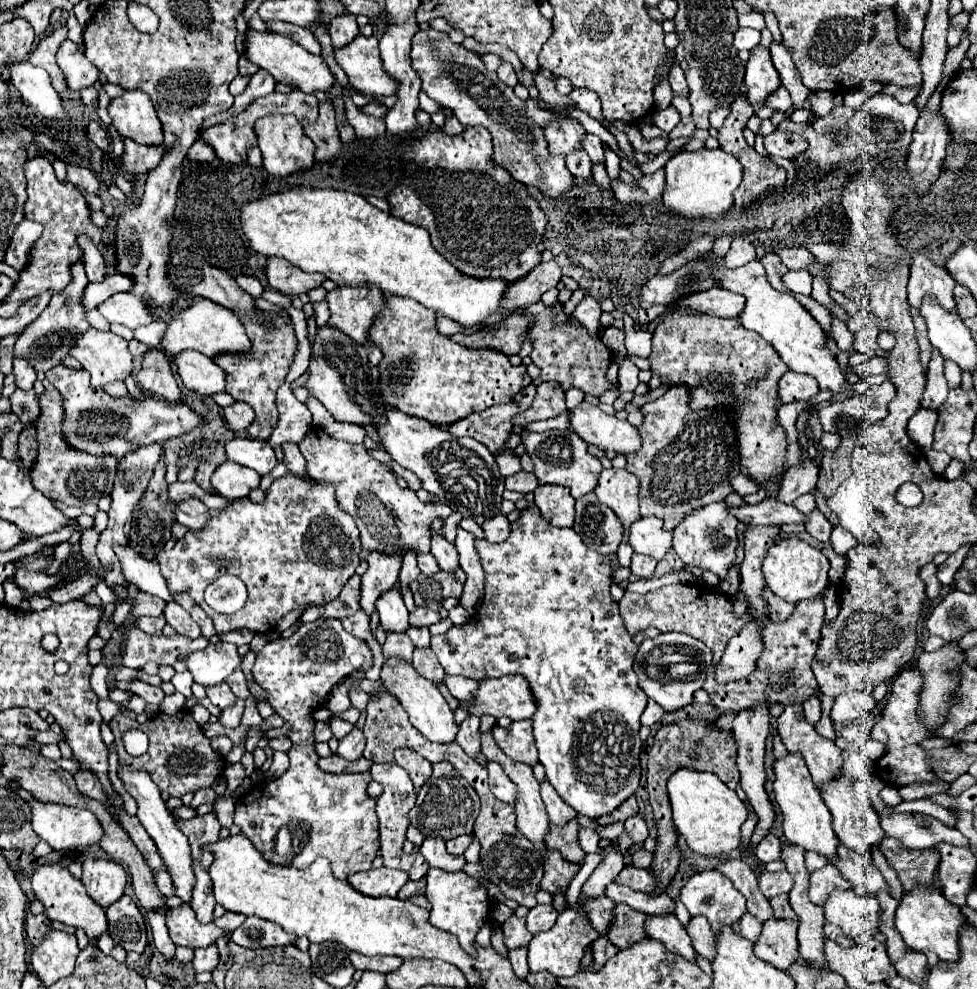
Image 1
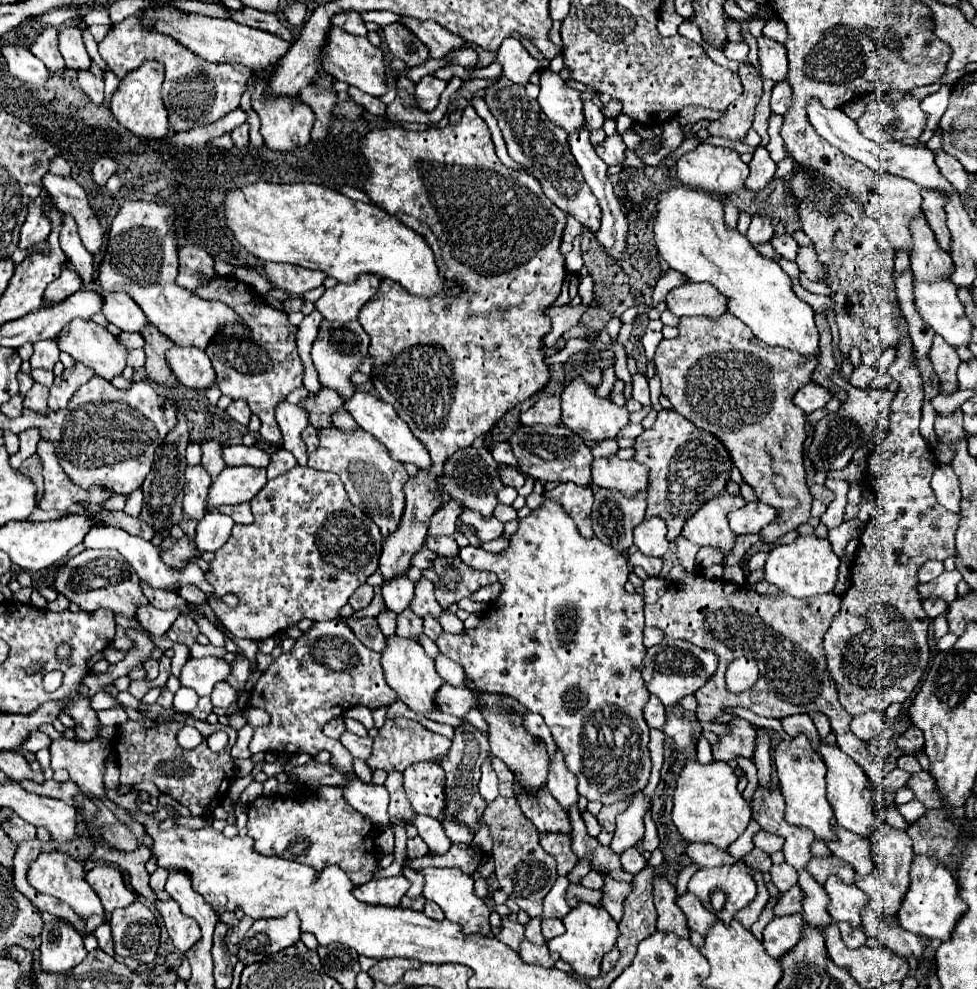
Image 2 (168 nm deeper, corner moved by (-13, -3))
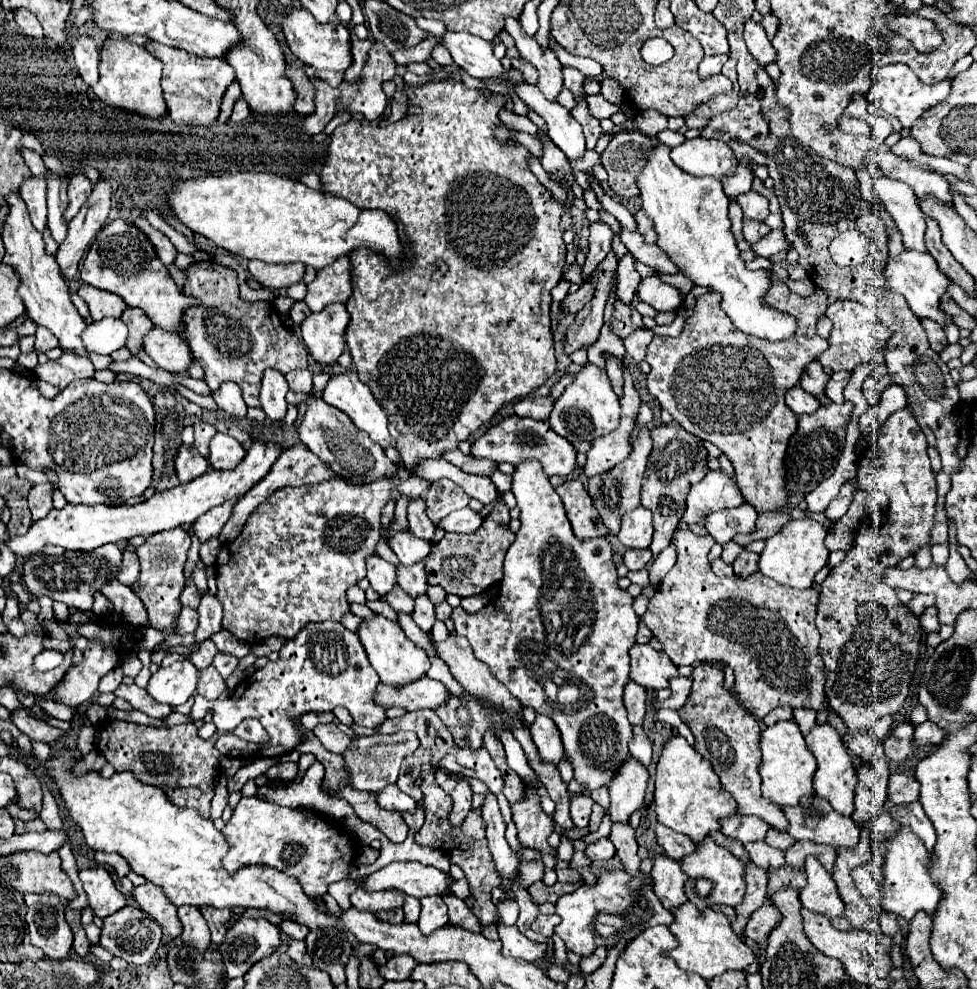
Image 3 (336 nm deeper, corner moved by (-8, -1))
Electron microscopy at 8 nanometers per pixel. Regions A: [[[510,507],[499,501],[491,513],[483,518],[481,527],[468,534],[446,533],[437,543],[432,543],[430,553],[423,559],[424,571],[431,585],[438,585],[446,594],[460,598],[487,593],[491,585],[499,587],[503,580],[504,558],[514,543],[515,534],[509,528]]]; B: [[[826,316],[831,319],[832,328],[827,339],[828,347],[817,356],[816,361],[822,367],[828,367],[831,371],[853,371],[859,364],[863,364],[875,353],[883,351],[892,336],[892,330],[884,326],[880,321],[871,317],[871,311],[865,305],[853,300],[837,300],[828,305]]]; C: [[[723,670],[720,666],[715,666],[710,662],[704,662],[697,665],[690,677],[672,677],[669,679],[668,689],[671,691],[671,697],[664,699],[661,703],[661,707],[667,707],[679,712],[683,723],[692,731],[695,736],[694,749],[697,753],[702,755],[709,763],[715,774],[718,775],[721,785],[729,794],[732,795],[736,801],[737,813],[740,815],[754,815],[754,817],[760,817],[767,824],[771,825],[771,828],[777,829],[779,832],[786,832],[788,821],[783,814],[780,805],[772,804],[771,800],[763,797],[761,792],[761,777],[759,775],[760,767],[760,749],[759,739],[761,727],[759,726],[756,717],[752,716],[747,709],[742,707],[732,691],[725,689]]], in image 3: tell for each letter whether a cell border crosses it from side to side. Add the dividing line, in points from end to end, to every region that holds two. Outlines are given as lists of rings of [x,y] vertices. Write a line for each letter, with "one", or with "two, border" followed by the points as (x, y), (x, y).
A: one
B: one
C: two, border (691, 676), (690, 690), (678, 711)

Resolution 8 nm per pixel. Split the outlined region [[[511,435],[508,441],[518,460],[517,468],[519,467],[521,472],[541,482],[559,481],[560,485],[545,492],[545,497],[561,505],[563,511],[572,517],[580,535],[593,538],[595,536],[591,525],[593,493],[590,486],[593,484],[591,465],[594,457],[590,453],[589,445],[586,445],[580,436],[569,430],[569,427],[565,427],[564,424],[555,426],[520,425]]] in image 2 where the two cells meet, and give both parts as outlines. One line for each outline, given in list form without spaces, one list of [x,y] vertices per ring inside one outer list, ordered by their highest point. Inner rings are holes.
[[[564,424],[555,426],[520,425],[511,435],[508,441],[518,460],[517,468],[519,467],[524,474],[541,482],[572,482],[582,487],[590,487],[593,484],[591,465],[594,457],[590,453],[591,448]]]
[[[560,483],[551,491],[544,493],[547,499],[560,504],[563,511],[572,517],[578,532],[583,537],[593,538],[591,525],[591,509],[593,507],[593,493],[591,487],[582,487],[576,483]]]

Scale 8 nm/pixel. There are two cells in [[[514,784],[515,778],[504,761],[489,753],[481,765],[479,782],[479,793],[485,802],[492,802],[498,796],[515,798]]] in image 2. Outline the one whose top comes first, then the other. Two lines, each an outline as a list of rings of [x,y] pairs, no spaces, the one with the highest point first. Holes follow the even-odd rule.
[[[488,754],[483,765],[481,765],[481,778],[479,782],[479,793],[484,797],[485,802],[492,802],[499,796],[496,770],[493,770],[494,755]]]
[[[494,758],[493,770],[496,770],[497,778],[499,780],[499,796],[515,798],[515,791],[513,788],[515,778],[513,777],[512,772],[510,772],[510,769],[508,769],[508,766],[504,764],[504,761]]]

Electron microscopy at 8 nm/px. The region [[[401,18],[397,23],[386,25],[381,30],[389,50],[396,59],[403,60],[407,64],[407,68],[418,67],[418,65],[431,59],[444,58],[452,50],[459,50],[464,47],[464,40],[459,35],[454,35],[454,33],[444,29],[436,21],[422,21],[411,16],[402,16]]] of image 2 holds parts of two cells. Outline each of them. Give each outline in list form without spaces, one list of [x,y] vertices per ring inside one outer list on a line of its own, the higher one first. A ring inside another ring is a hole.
[[[402,16],[401,18],[397,24],[409,28],[410,32],[417,39],[420,39],[421,43],[424,43],[433,59],[444,58],[452,50],[464,47],[464,40],[459,35],[454,35],[454,33],[444,29],[436,21],[422,21],[411,16]]]
[[[394,22],[381,30],[389,50],[396,59],[403,60],[407,68],[418,67],[433,59],[424,43],[421,43],[406,26]]]

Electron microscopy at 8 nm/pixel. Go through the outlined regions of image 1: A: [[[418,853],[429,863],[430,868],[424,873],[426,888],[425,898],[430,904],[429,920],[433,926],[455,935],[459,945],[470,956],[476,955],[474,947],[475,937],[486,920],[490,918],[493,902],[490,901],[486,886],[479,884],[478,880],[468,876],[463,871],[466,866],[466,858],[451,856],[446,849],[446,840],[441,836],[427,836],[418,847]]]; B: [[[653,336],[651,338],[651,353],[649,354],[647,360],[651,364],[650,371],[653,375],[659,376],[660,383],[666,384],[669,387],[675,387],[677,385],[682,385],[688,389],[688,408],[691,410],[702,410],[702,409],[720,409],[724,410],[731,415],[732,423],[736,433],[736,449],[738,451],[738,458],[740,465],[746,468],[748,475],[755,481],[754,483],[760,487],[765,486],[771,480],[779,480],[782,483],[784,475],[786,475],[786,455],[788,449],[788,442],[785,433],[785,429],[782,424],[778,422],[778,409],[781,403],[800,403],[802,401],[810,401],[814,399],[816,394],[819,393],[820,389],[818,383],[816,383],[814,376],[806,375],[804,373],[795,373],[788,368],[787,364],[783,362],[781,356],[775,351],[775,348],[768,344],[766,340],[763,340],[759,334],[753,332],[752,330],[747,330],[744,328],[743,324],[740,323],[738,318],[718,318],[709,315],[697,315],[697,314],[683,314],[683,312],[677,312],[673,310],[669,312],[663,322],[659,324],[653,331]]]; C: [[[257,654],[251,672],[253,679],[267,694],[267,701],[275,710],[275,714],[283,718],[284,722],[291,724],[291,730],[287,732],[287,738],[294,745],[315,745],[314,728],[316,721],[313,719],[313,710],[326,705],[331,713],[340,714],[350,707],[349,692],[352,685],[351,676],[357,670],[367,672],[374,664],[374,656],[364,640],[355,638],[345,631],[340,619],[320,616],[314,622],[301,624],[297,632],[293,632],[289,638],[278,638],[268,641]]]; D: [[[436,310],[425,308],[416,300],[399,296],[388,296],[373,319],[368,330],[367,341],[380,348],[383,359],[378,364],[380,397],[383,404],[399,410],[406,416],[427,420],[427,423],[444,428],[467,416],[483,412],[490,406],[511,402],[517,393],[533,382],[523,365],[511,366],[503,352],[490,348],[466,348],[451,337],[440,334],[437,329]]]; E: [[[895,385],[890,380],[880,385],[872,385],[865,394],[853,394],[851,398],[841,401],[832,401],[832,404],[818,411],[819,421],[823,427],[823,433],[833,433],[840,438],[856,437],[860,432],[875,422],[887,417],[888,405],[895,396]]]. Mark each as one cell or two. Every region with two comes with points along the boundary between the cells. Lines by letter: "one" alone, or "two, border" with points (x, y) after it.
A: two, border (430, 867), (438, 867), (446, 871), (462, 871)
B: two, border (790, 369), (777, 383), (777, 393), (781, 402)
C: two, border (350, 678), (346, 678), (328, 695), (326, 704)
D: one
E: one

